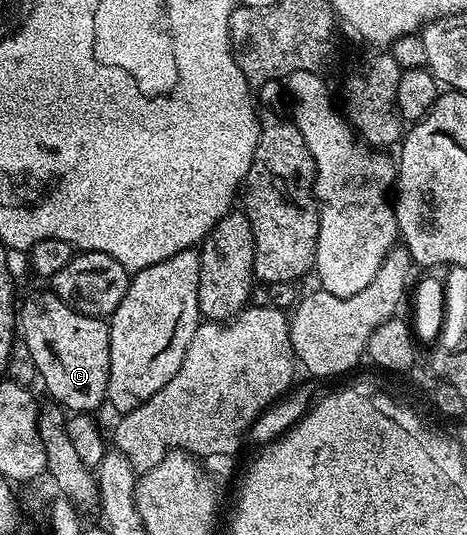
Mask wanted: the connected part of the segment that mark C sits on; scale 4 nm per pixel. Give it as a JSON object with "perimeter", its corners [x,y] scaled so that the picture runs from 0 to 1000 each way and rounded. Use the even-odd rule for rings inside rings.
{"perimeter":[[[111,544],[73,548],[56,564],[45,564],[34,585],[34,600],[43,609],[43,637],[56,643],[56,660],[73,680],[77,695],[90,703],[99,727],[113,748],[152,774],[191,772],[223,757],[227,727],[236,707],[236,609],[216,593],[191,593],[146,574]]]}

